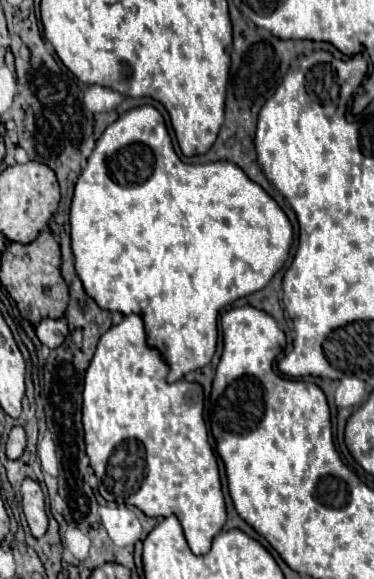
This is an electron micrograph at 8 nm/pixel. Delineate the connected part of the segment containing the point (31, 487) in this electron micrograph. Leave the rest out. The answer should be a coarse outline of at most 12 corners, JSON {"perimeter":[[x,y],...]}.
{"perimeter":[[25,478],[23,512],[35,538],[47,530],[45,500],[39,484]]}

